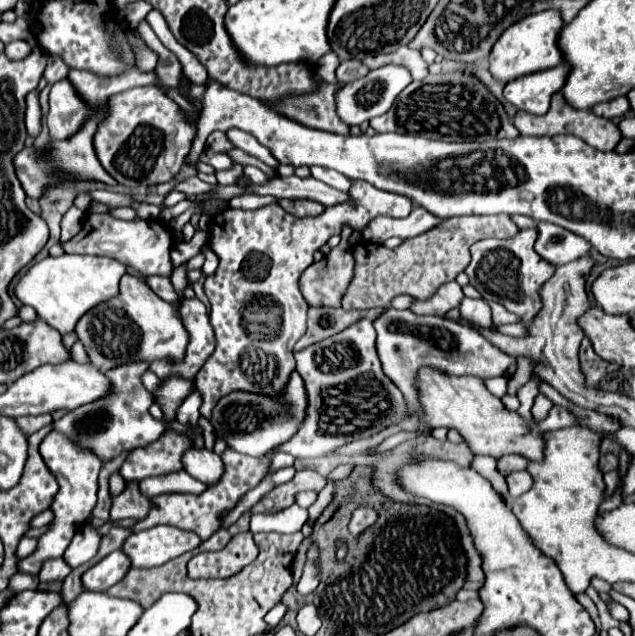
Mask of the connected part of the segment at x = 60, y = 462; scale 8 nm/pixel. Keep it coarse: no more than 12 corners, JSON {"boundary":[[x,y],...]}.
{"boundary":[[51,431],[39,453],[59,483],[51,531],[19,571],[61,557],[97,503],[100,458]]}

